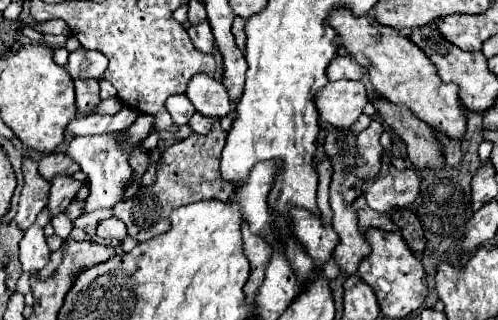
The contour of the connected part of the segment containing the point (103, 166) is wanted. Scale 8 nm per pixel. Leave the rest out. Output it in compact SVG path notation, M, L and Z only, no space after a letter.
M139 114L137 120L125 130L125 132L109 132L101 136L85 136L85 138L73 138L67 156L75 158L79 162L81 170L87 174L91 194L85 204L85 212L97 210L97 208L113 208L117 202L125 198L125 190L133 178L133 168L129 166L129 154L131 150L141 144L151 132L155 130L155 116Z

